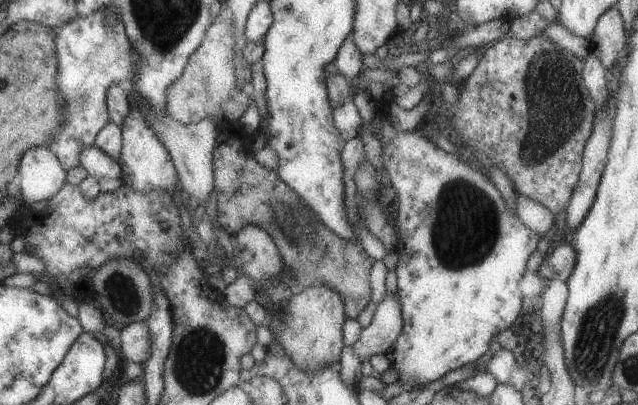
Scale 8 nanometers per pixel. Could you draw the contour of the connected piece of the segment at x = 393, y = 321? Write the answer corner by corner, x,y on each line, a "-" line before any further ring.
396,293
385,295
375,307
377,309
373,313
371,325
363,328
358,342
352,346
361,362
370,361
376,354
386,354
401,335
404,325
401,301

